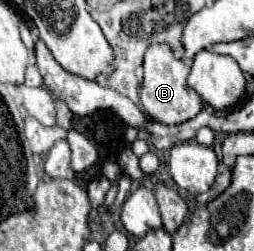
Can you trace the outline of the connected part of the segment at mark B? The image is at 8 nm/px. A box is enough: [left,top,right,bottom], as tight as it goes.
[140,44,202,124]

